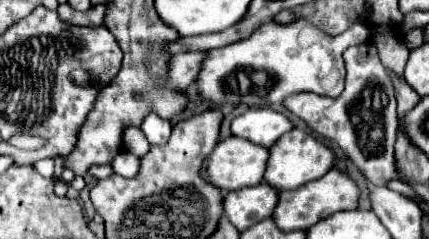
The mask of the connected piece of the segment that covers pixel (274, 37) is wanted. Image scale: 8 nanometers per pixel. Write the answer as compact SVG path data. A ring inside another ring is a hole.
M269 21L253 31L251 37L235 41L231 45L209 49L195 85L203 101L211 105L239 105L271 107L279 105L287 95L297 91L313 91L319 95L337 97L343 91L345 67L341 53L352 45L358 45L370 36L363 22L353 24L347 31L329 37L309 21L293 21L291 25L279 25Z

